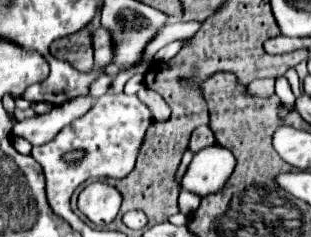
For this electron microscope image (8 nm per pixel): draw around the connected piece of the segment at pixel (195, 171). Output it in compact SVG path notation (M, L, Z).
M210 145L200 149L182 177L182 189L196 193L198 197L208 197L220 193L228 177L236 167L236 159L230 149L222 145Z

